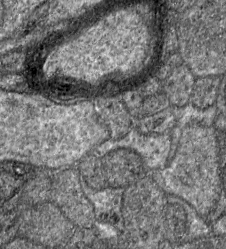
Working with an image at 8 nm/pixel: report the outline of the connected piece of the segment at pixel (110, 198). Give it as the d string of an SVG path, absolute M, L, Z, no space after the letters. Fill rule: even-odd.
M80 176L80 185L85 197L91 202L96 221L113 225L119 232L123 227L122 197L125 188L106 187L94 190Z

